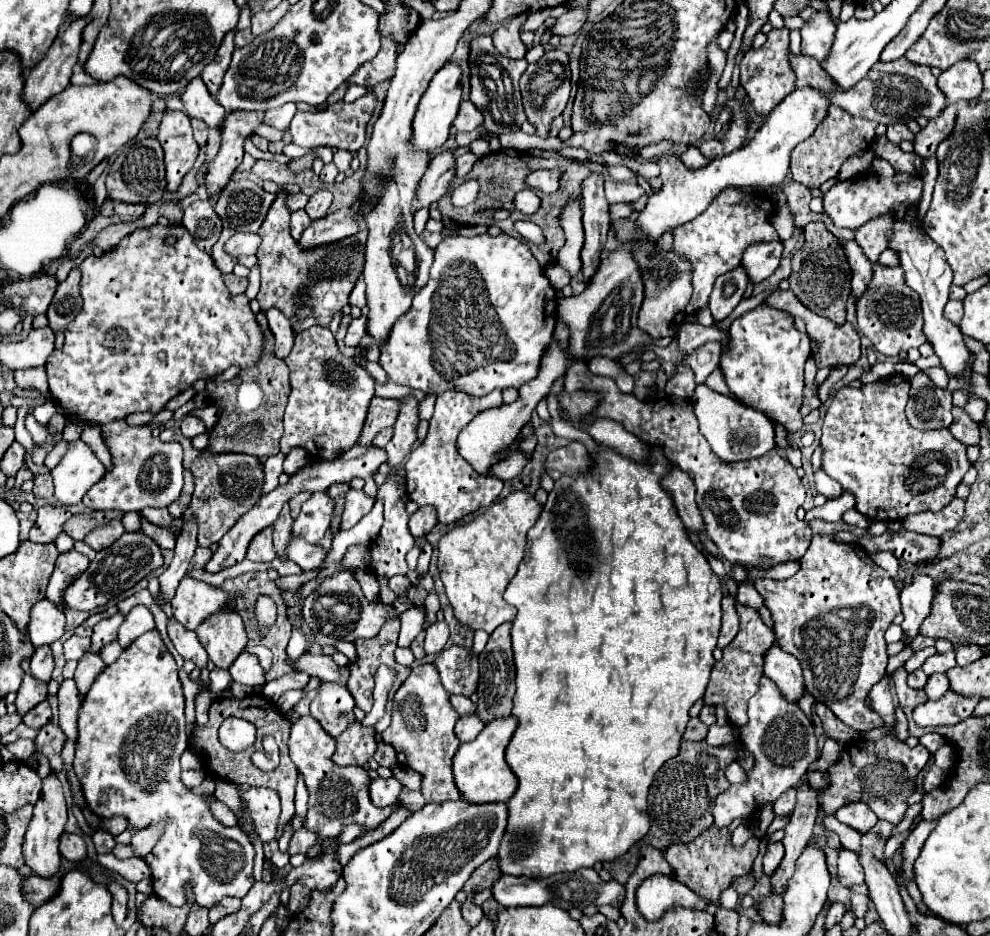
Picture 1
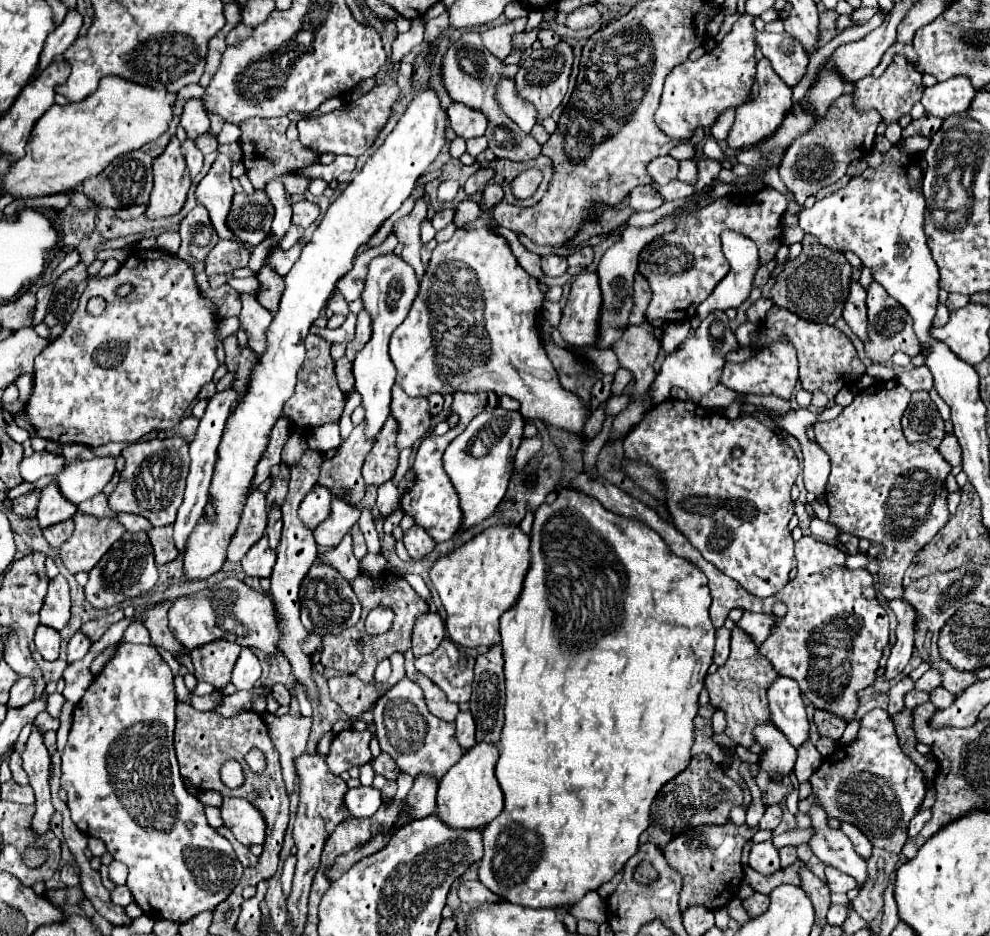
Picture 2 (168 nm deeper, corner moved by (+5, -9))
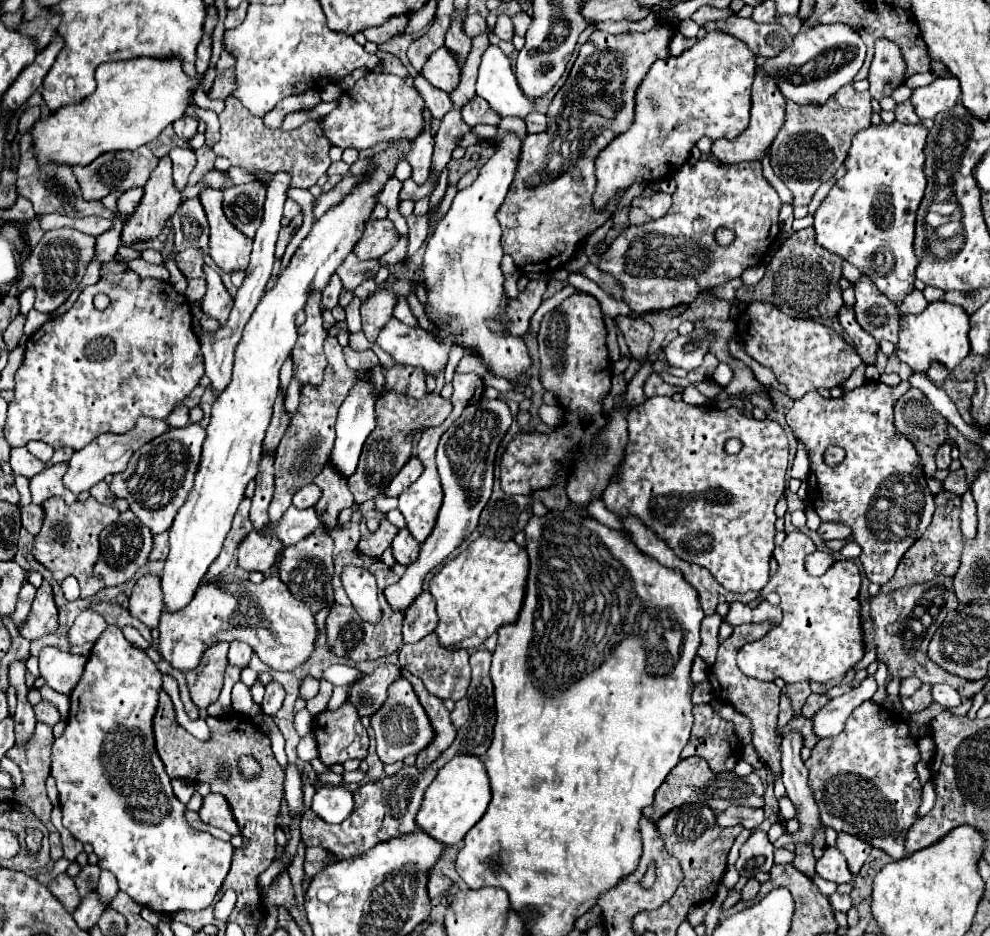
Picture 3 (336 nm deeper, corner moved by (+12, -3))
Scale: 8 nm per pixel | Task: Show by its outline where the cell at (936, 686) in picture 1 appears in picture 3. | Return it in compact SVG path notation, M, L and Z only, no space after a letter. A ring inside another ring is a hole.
M934 685L932 687L932 697L936 703L940 703L942 707L956 707L960 705L960 695L958 691L954 691L948 685Z

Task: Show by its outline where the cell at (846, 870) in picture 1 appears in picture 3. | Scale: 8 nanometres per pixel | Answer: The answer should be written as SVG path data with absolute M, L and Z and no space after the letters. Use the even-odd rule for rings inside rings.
M826 847L824 855L816 863L816 873L822 879L834 881L834 883L852 883L852 877L854 877L848 871L848 863L846 863L844 855L840 855L840 851L836 851L836 847Z

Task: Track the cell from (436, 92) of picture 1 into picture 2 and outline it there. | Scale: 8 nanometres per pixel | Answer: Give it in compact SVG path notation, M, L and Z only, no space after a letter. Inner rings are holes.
M433 89L417 93L385 143L365 161L355 179L329 205L311 241L303 247L301 257L285 275L285 291L281 295L279 309L267 327L267 353L257 357L257 365L251 369L247 393L229 413L219 443L215 473L209 489L213 515L207 517L207 513L203 513L203 517L199 517L199 525L195 525L191 537L187 539L187 549L183 551L183 575L187 581L201 581L221 571L227 559L227 545L231 543L241 521L245 499L255 477L255 467L267 451L271 429L281 417L285 401L295 391L297 371L305 361L303 341L309 327L325 309L325 303L335 291L339 279L353 269L357 249L363 247L371 235L377 233L381 223L401 207L401 203L411 195L415 181L435 161L445 145L445 123L447 113L439 105L437 93Z

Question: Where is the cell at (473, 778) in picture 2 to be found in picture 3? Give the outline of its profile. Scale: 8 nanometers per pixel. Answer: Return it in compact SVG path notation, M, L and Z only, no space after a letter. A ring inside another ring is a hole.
M456 755L438 771L436 779L426 789L416 823L422 831L432 835L434 839L440 839L444 845L456 845L482 819L488 809L488 803L490 779L484 761L476 755Z

